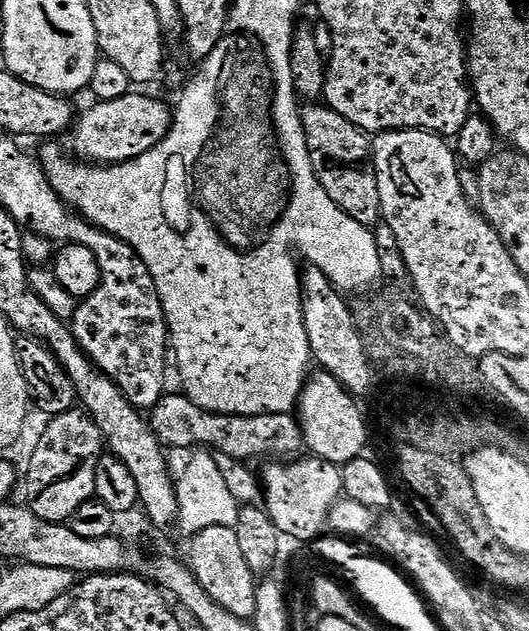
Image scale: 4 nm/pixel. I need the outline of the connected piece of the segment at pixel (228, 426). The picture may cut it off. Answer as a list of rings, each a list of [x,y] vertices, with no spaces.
[[[166,394],[148,413],[147,419],[155,438],[166,449],[189,448],[188,450],[212,450],[228,457],[253,462],[285,462],[302,455],[305,439],[301,421],[293,412],[268,412],[258,416],[232,416],[222,412],[209,412],[191,402],[188,396]]]

